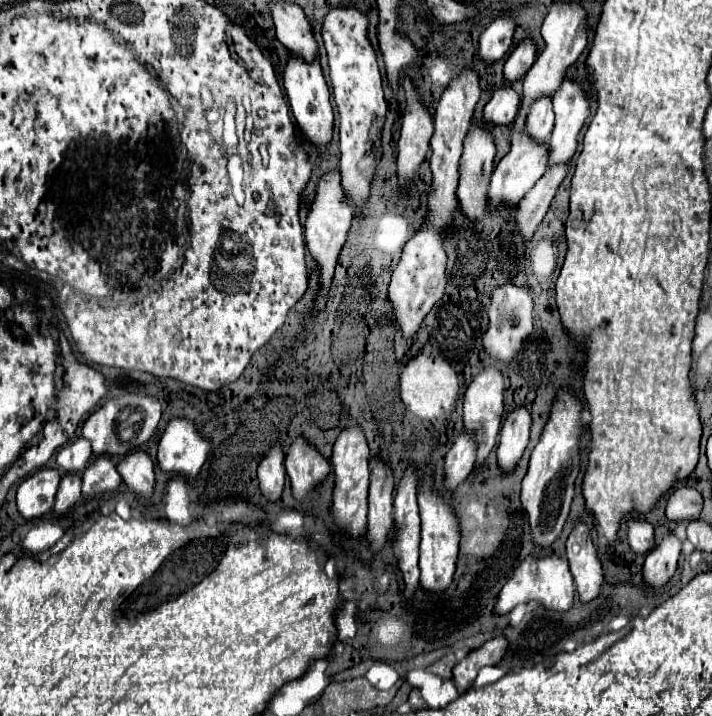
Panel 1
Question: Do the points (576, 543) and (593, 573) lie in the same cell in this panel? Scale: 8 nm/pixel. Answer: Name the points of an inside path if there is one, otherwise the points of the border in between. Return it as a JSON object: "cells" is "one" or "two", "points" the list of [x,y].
{"cells":"one","points":[[584,550]]}

